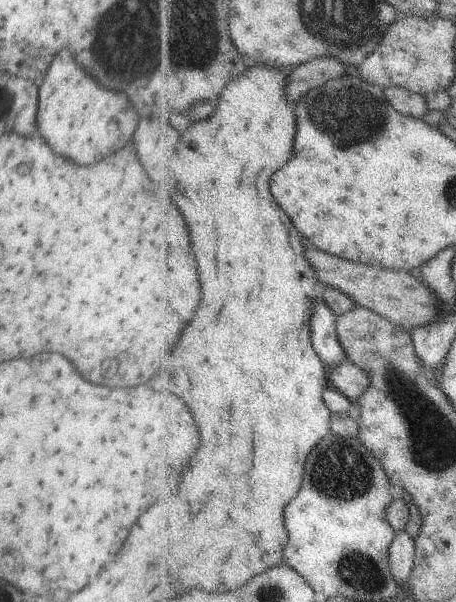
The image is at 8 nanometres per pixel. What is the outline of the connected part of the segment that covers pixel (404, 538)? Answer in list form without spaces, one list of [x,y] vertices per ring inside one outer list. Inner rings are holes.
[[[407,530],[398,534],[392,548],[391,566],[398,584],[402,586],[405,582],[410,582],[417,560],[416,538]]]

